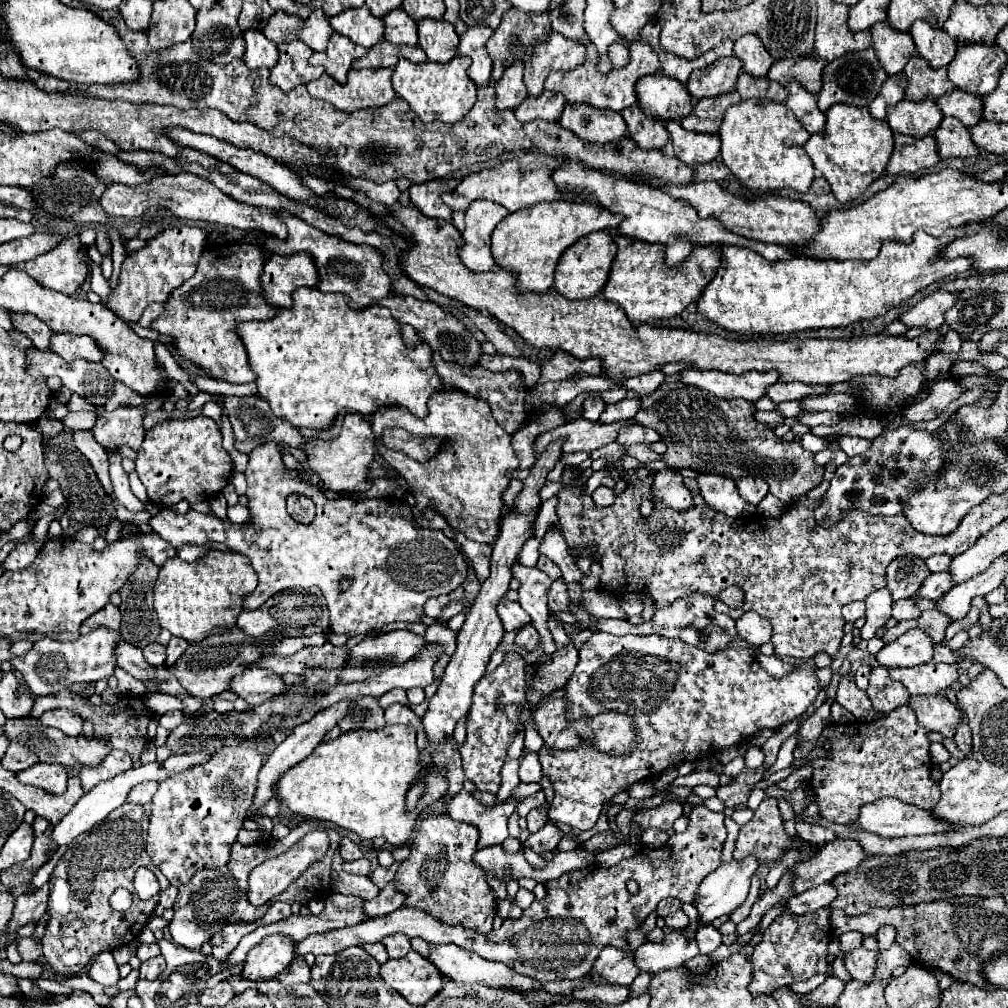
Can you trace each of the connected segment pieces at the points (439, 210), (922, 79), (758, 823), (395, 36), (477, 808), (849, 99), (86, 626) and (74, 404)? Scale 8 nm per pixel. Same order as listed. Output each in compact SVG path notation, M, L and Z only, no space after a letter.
M445 177L445 179L435 179L435 181L427 181L421 185L411 185L409 195L413 205L427 217L437 217L437 219L445 219L451 221L451 209L443 203L441 195L447 191L453 191L457 187L457 179L453 177Z
M911 57L903 73L907 77L907 99L923 99L927 95L939 99L941 95L955 89L947 77L947 67L933 69L923 57Z
M767 797L761 801L759 809L755 811L753 819L745 823L739 829L739 837L735 841L733 857L743 859L749 853L755 853L761 863L773 863L777 861L787 847L809 847L809 843L801 841L799 837L791 839L785 829L783 821L779 815L779 807L775 805L777 801Z
M399 7L383 17L385 39L397 45L417 45L417 23Z
M459 791L449 803L449 817L455 821L471 823L479 829L479 849L499 845L509 835L507 819L515 811L515 803L499 803L495 807L483 805L471 793Z
M871 47L863 51L847 53L827 63L827 67L823 69L823 87L817 95L817 105L821 111L827 111L835 103L867 107L879 95L879 89L885 83L885 79L887 79L887 73L883 71L883 67L879 67L879 59L875 51L871 51Z
M107 603L107 607L103 607L101 611L97 611L95 615L91 615L91 619L87 619L83 625L81 625L81 633L91 633L95 631L95 627L107 627L107 629L113 629L117 631L119 629L119 623L121 623L121 613L115 605Z
M71 395L67 407L69 407L69 411L95 411L95 407L89 405L89 403L87 403L83 397L79 397L79 395Z

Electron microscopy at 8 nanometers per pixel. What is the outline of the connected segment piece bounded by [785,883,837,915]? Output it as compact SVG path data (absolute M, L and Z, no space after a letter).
M823 883L819 887L807 889L805 893L799 893L793 899L789 899L785 909L789 909L791 913L797 913L797 915L803 915L809 911L817 911L821 907L829 907L835 897L837 897L835 887L831 887L831 883Z

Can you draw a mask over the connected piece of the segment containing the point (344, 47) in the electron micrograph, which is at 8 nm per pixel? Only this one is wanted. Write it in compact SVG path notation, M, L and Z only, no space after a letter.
M333 33L327 49L321 53L313 53L309 63L311 65L323 65L327 75L331 75L337 83L345 83L345 75L351 69L351 63L355 59L363 57L365 51L367 51L365 47L355 45L351 39L347 39L339 33Z

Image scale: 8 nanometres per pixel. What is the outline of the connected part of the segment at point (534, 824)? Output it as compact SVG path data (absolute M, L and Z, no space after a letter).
M545 801L537 809L529 811L529 815L527 815L527 829L529 829L529 833L537 833L547 823L547 811L549 811L549 801Z

